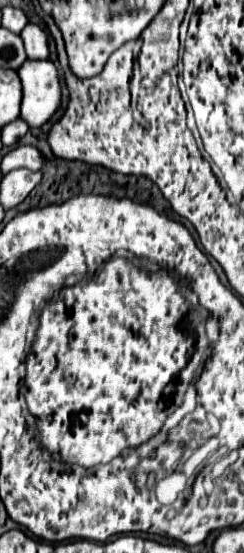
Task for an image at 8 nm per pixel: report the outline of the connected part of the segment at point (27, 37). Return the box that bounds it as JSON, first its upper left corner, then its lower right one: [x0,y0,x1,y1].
[22,23,48,59]

